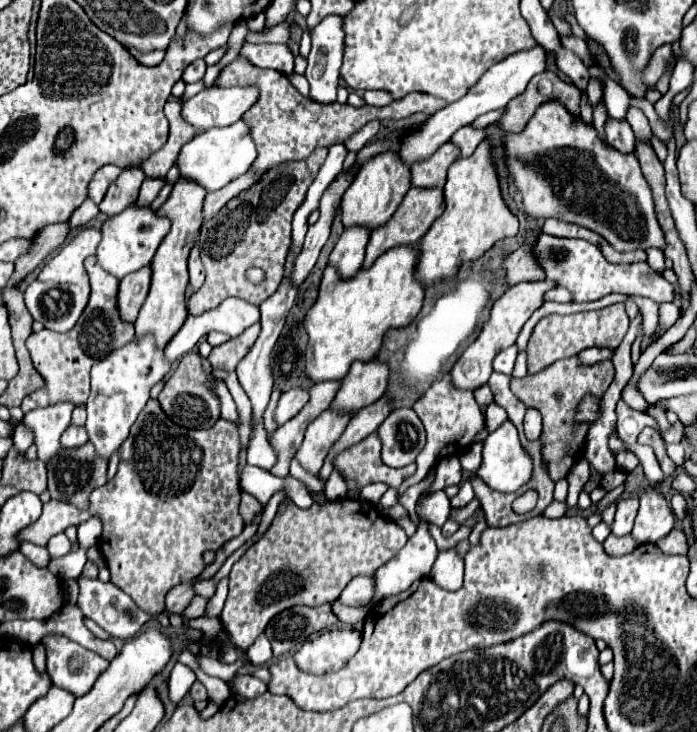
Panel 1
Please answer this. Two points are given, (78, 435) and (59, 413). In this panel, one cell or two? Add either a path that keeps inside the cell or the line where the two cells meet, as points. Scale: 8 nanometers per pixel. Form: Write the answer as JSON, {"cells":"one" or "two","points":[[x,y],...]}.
{"cells":"two","points":[[61,449],[60,438],[62,437],[62,434],[66,431],[66,428],[68,428],[68,426],[71,425]]}

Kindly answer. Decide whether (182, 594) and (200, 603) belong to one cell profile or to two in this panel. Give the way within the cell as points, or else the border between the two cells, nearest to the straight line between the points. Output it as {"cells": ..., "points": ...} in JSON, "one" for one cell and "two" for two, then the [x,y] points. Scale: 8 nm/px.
{"cells":"two","points":[[183,614],[184,610],[186,609],[186,606],[192,601],[192,598],[194,598],[195,595]]}

